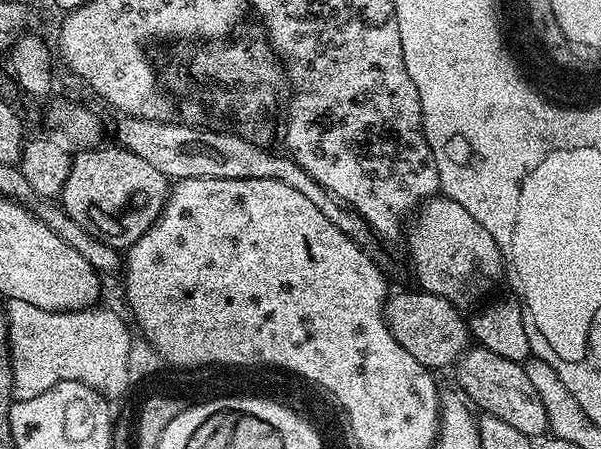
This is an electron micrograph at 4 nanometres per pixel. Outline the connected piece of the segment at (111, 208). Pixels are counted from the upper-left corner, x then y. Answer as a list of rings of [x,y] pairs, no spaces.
[[[101,144],[75,151],[70,176],[60,193],[64,211],[90,236],[110,244],[118,251],[127,251],[156,222],[164,199],[168,197],[170,180],[146,164],[142,156],[134,156],[119,144]]]

